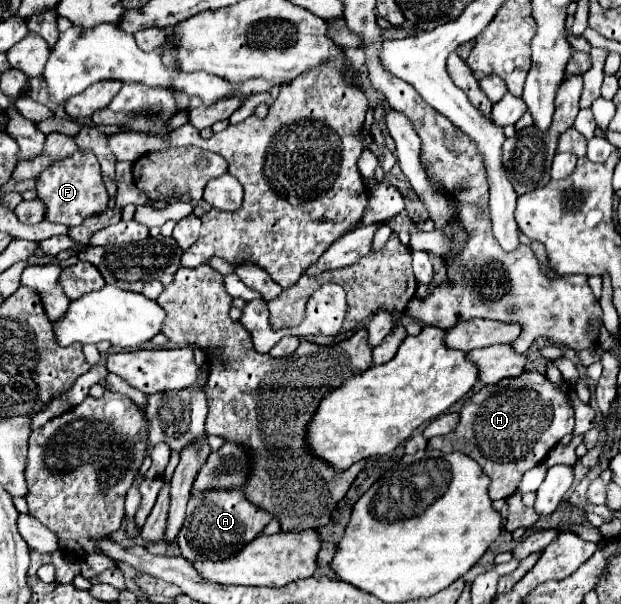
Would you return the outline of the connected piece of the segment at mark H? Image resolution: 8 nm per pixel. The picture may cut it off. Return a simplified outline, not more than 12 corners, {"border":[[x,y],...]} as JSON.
{"border":[[482,386],[426,448],[464,452],[508,498],[574,430],[570,386]]}

